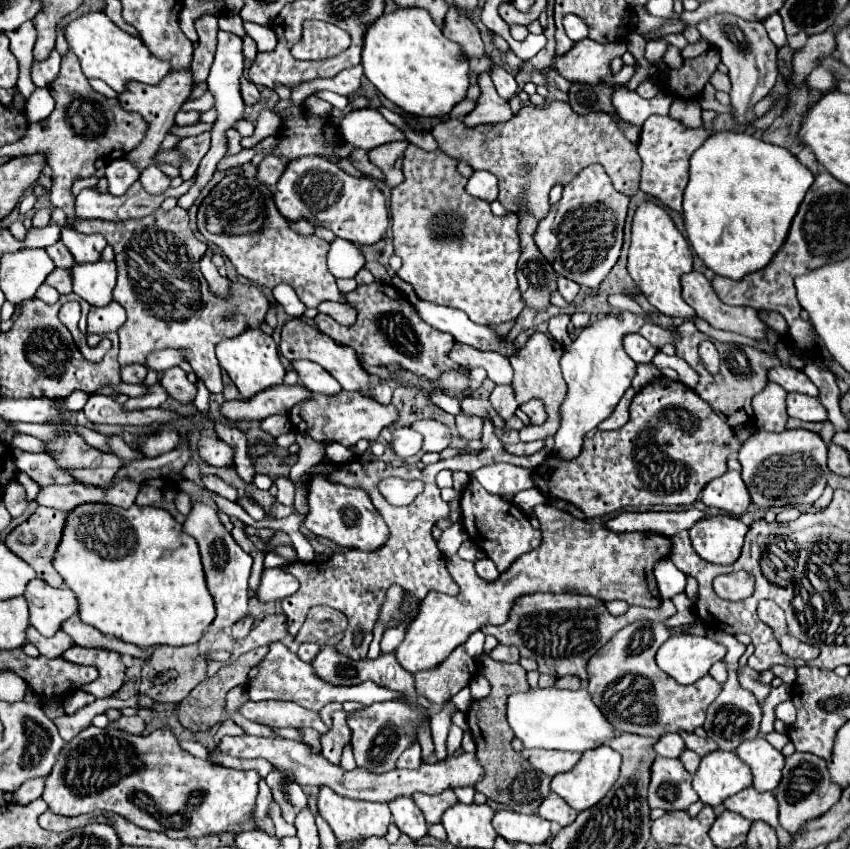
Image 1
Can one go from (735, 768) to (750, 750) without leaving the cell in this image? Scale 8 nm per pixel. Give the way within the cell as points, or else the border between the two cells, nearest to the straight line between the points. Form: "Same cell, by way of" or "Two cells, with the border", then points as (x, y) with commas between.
Two cells, with the border (735, 751), (736, 756), (738, 756), (738, 758), (740, 758), (742, 762), (745, 762), (751, 768), (753, 774), (752, 787)

